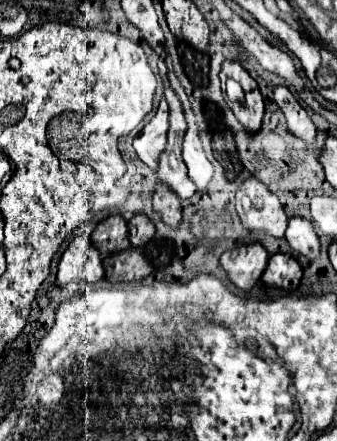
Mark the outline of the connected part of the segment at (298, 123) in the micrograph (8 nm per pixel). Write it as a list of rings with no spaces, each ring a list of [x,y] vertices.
[[[284,85],[274,87],[274,101],[282,109],[282,113],[286,115],[288,131],[292,135],[304,139],[306,143],[314,143],[316,141],[316,127],[310,121],[308,113],[302,109],[302,105],[296,101],[296,97],[290,93],[290,89]]]

